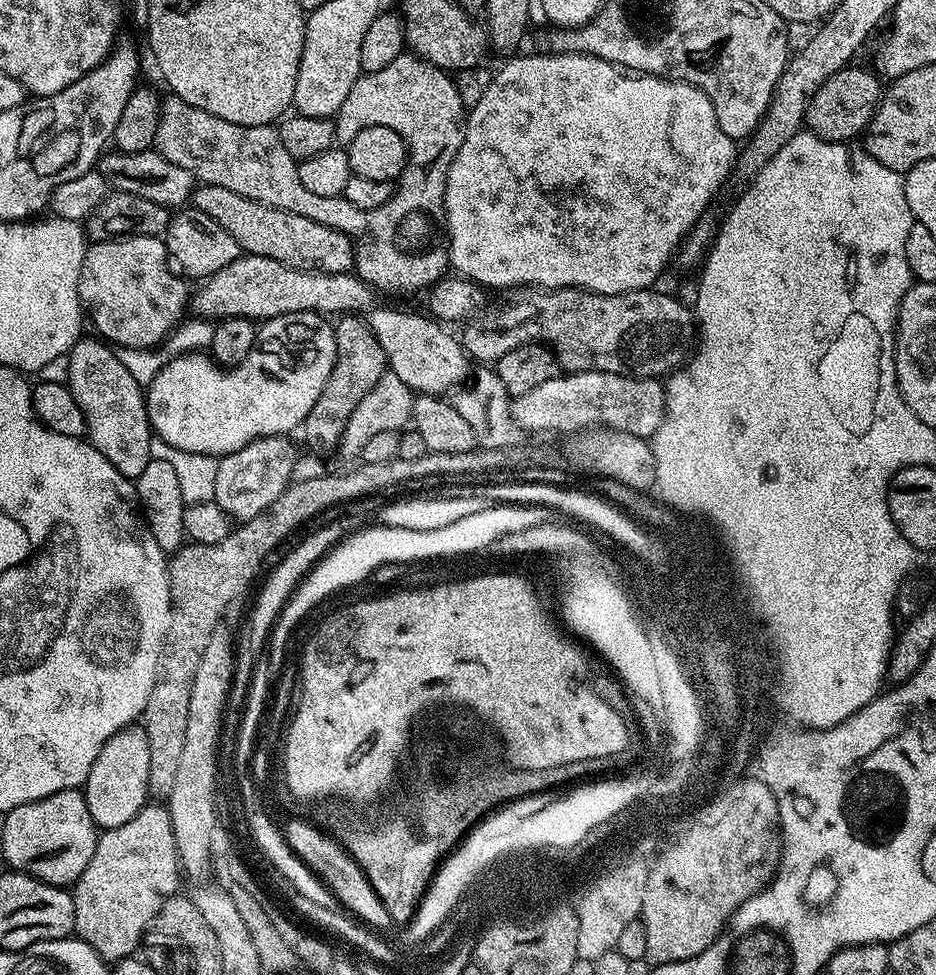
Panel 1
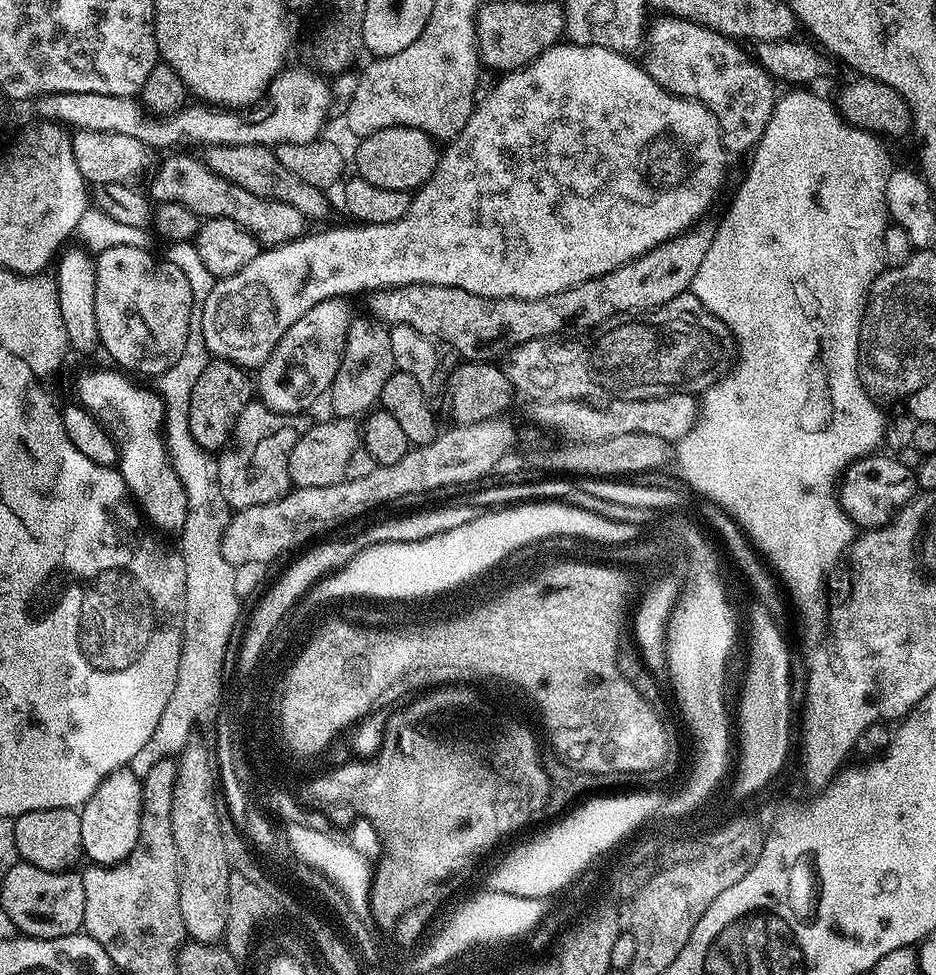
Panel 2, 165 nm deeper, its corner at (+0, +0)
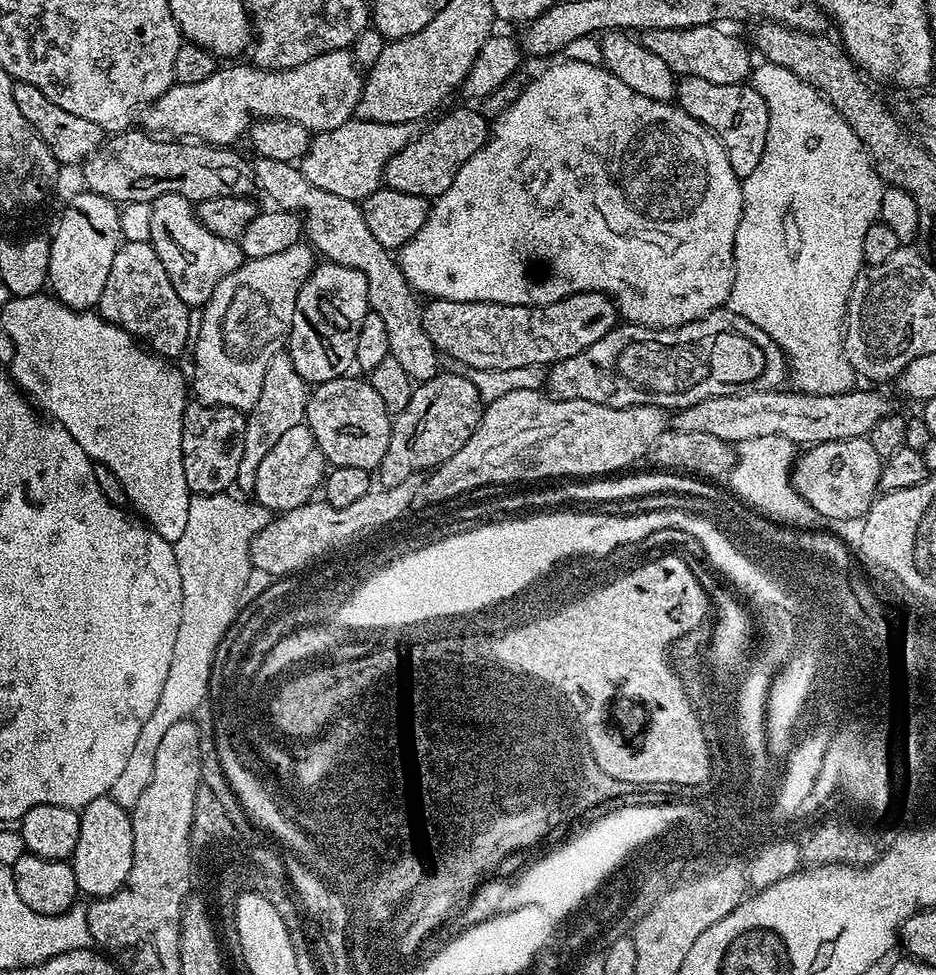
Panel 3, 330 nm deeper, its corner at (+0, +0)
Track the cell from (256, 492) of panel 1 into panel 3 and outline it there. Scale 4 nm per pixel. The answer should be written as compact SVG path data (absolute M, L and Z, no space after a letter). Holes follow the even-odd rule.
M282 350L278 354L274 354L274 358L270 358L270 366L266 366L262 394L258 394L258 402L254 402L254 406L246 416L244 453L242 462L238 466L235 483L237 489L241 488L241 490L239 489L241 493L252 492L254 478L258 474L258 462L262 462L262 458L266 458L270 446L274 446L274 442L278 442L278 438L282 438L282 434L286 434L286 430L305 423L304 415L309 395L310 386L302 378L302 374L298 374L298 370L294 370L294 362L289 358L287 351Z

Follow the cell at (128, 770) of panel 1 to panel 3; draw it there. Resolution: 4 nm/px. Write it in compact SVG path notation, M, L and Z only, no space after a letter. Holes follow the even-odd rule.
M111 795L94 798L79 813L78 846L74 846L70 857L76 887L88 898L109 896L123 886L126 874L130 874L130 862L134 858L132 817L129 809L118 806Z

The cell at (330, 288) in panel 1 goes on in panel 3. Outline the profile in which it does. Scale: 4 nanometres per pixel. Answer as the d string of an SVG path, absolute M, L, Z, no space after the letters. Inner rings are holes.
M579 292L573 296L562 298L556 304L541 306L538 304L527 304L526 306L510 306L509 304L491 304L490 302L450 302L449 300L438 300L435 298L429 299L427 303L420 309L421 326L427 337L432 341L436 351L440 354L450 356L457 360L465 369L471 370L514 370L515 368L525 368L526 366L551 366L557 364L560 360L566 358L574 358L574 354L582 354L582 350L586 350L586 346L594 346L594 342L598 342L598 338L602 338L607 332L616 327L618 323L618 313L616 310L616 301L611 296L607 296L605 292Z

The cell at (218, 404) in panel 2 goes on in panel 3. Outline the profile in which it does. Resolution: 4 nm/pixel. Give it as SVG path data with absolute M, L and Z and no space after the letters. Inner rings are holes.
M189 403L182 418L182 462L189 492L205 496L215 492L228 492L235 485L238 466L244 453L245 423L245 413L237 408Z

